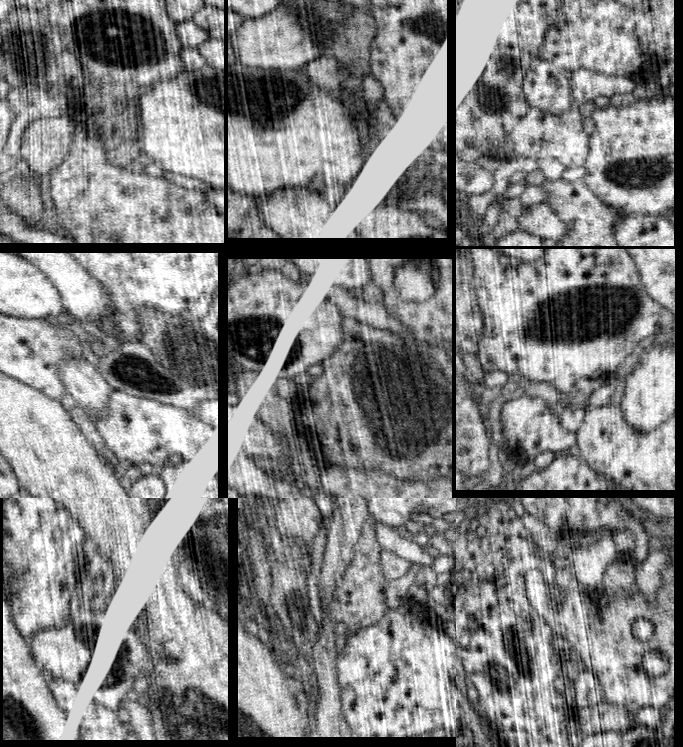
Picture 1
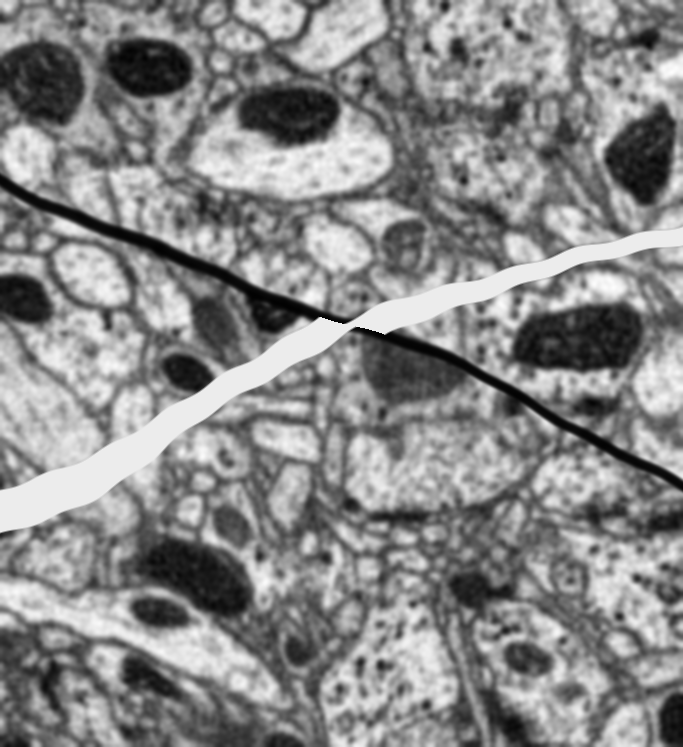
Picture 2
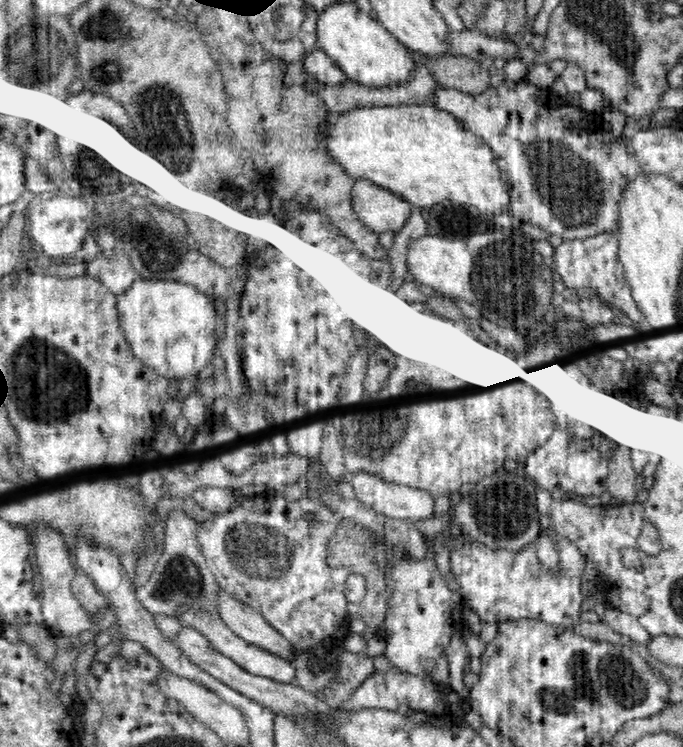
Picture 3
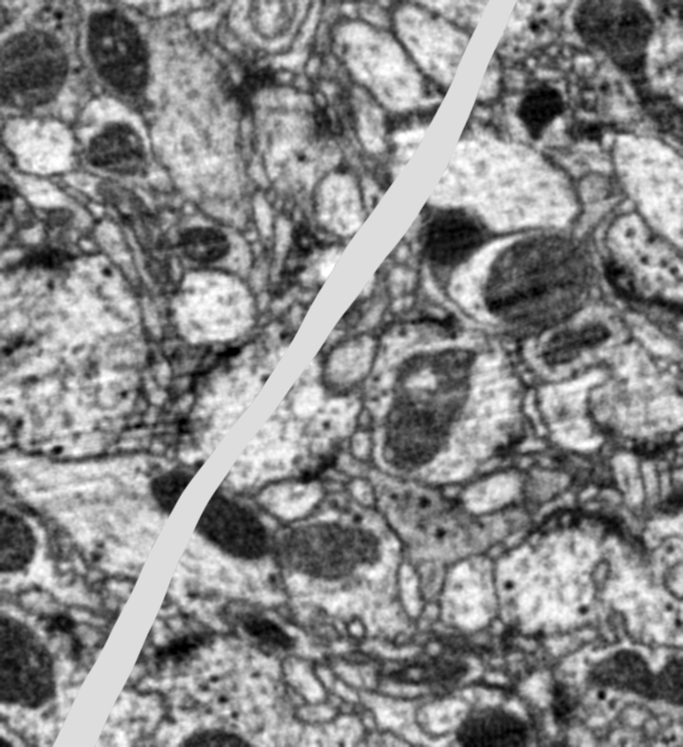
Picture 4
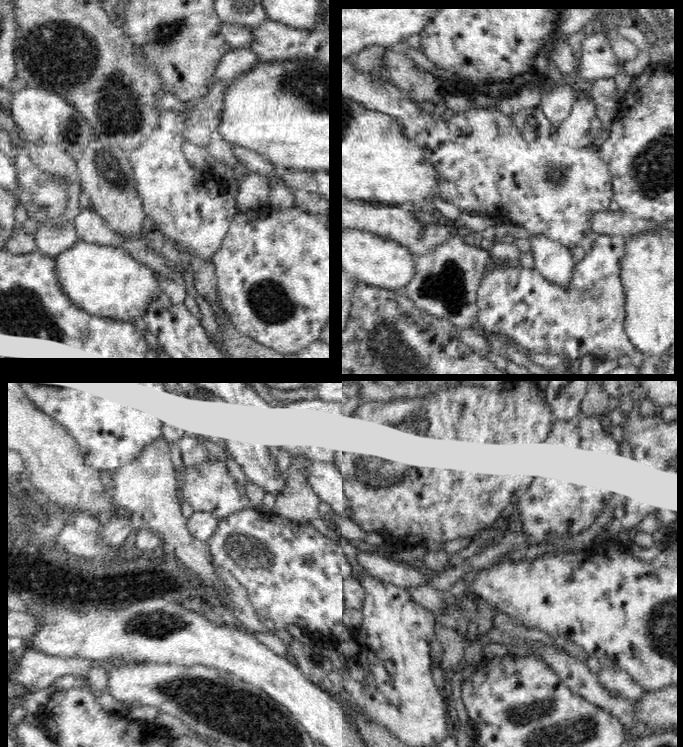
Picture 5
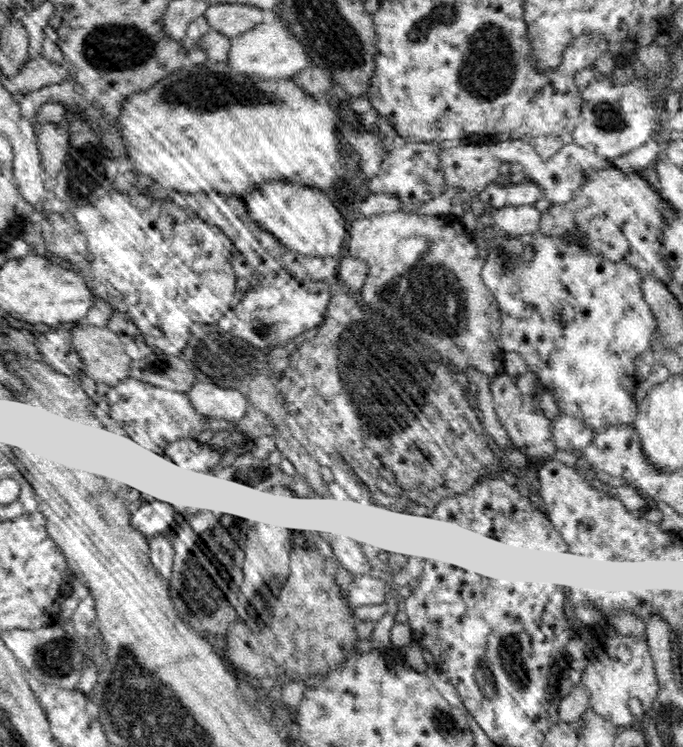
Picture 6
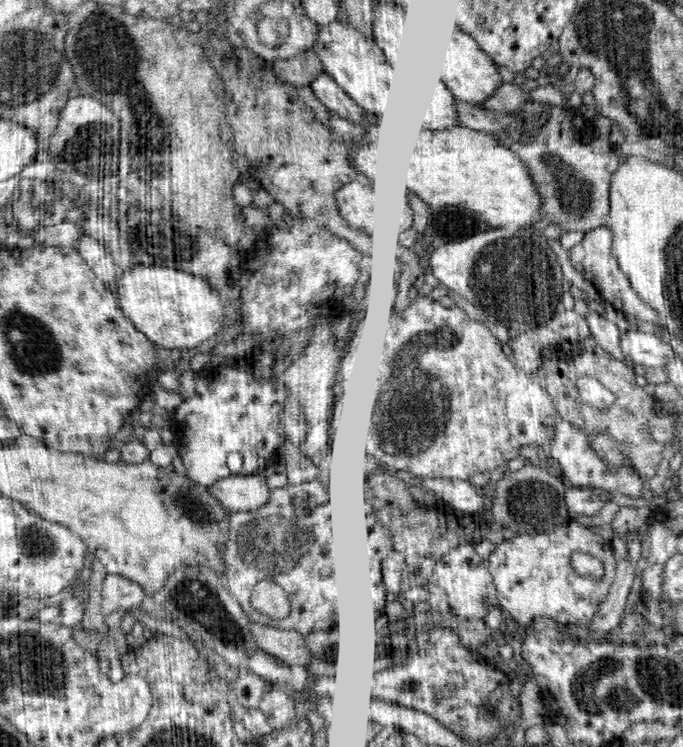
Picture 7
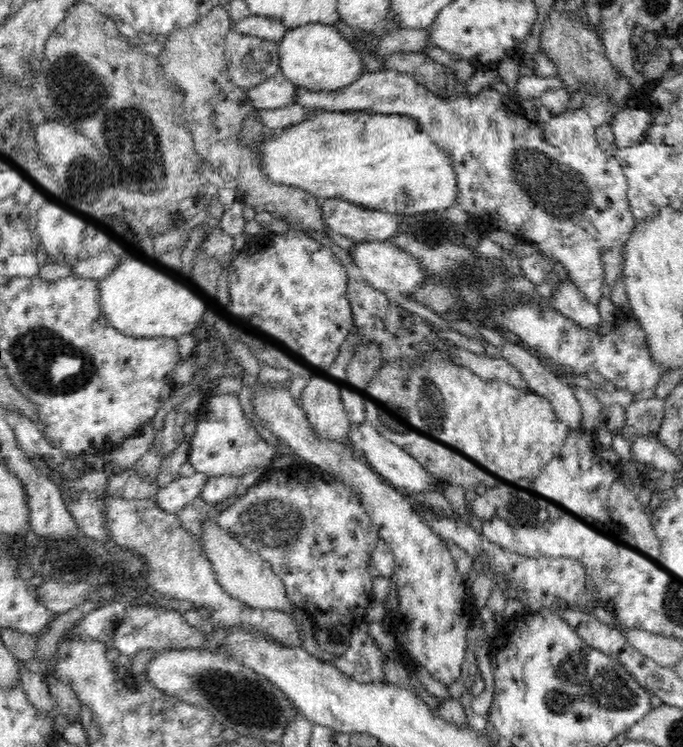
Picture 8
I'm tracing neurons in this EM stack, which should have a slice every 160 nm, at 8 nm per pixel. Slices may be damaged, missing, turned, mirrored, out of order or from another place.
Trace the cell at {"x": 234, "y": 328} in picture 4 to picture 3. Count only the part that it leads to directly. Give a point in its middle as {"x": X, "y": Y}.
{"x": 179, "y": 330}

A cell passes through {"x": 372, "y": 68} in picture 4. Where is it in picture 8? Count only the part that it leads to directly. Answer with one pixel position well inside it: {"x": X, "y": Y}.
{"x": 313, "y": 55}

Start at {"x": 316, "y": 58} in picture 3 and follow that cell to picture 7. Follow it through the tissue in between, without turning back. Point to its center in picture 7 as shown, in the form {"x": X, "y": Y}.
{"x": 327, "y": 90}

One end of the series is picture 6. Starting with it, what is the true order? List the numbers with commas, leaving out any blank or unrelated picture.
6, 1, 2, 5, 8, 3, 7, 4

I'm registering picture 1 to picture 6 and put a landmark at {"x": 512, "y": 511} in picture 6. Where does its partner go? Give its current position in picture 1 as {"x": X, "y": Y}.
{"x": 503, "y": 526}

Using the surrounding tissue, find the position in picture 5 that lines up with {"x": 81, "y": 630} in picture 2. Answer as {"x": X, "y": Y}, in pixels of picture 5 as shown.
{"x": 76, "y": 655}

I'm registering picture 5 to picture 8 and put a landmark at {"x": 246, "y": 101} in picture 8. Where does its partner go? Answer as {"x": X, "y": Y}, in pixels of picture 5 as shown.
{"x": 242, "y": 44}

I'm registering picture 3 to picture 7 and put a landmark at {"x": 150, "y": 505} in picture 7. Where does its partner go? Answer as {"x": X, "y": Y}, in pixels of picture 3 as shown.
{"x": 135, "y": 505}

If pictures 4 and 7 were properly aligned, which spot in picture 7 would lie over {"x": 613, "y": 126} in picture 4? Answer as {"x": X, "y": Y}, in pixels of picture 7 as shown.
{"x": 609, "y": 131}

